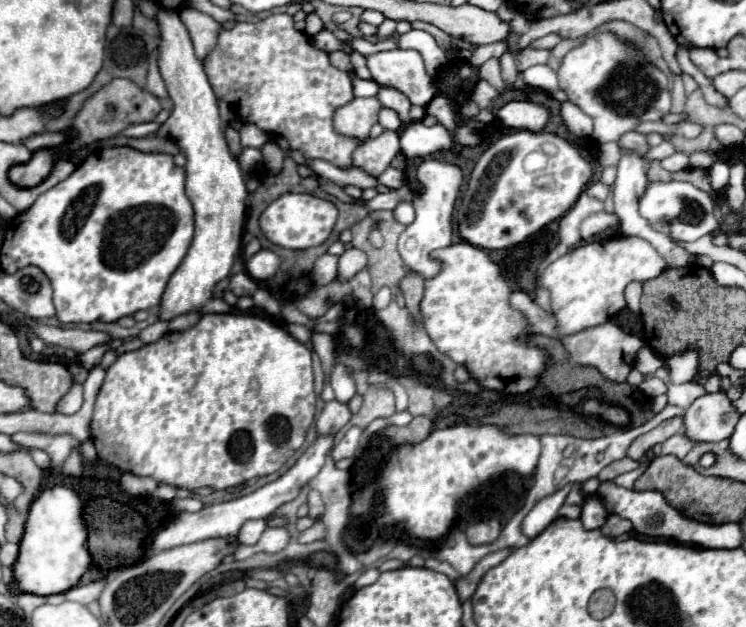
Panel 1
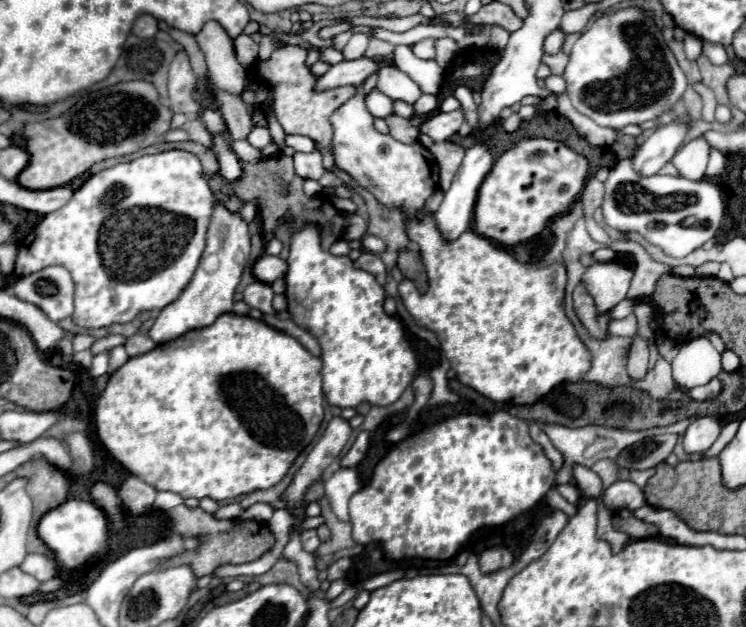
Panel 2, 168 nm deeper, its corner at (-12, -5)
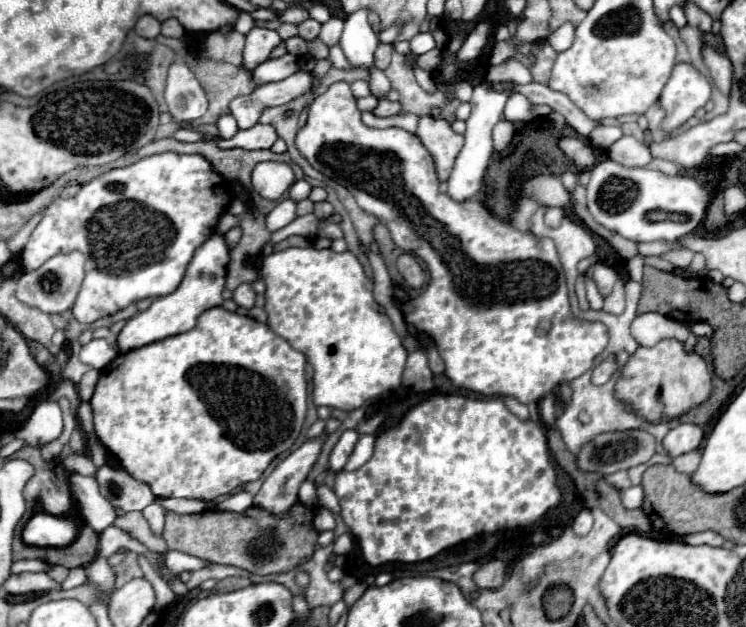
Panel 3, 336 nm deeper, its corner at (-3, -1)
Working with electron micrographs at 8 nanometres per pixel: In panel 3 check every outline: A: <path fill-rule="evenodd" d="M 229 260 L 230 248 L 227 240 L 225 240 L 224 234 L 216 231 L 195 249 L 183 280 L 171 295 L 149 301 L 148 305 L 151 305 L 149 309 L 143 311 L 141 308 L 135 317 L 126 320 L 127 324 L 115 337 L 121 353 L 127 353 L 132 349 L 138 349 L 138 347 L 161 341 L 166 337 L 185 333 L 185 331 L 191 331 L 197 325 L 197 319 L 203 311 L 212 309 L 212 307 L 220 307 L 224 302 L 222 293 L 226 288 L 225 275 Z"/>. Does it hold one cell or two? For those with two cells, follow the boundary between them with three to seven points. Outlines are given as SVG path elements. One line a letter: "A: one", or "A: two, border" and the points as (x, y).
A: one

